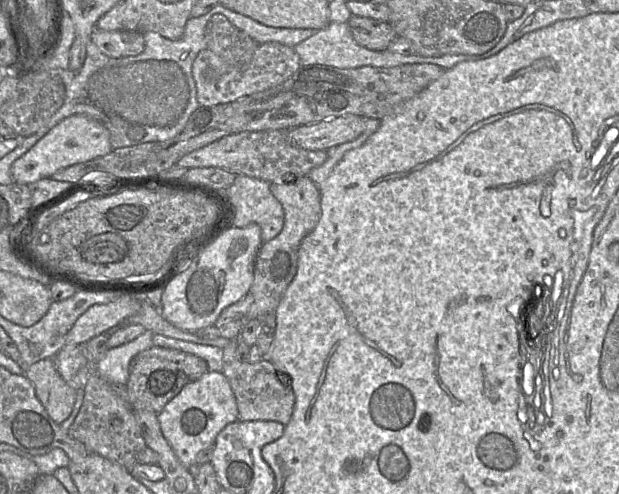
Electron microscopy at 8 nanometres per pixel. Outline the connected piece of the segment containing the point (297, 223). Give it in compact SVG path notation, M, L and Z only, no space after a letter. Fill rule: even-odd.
M308 175L296 177L288 183L269 184L272 194L283 207L284 225L276 237L261 244L256 256L254 280L249 290L254 301L246 315L246 320L262 319L265 315L275 312L297 272L299 246L321 217L320 190Z

